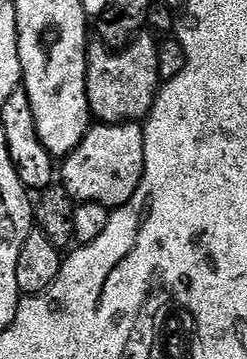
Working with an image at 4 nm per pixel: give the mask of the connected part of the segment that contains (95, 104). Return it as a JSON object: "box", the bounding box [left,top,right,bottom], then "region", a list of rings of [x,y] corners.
{"box":[86,31,158,125],"region":[[[143,31],[124,49],[113,50],[94,43],[86,51],[86,94],[90,112],[99,122],[125,125],[141,122],[158,98],[158,41]]]}

